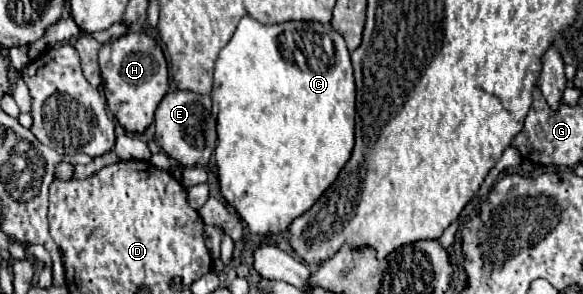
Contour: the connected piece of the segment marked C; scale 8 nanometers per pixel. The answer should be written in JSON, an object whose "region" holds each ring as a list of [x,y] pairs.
{"region":[[[243,17],[231,41],[221,49],[219,59],[215,63],[215,83],[211,93],[212,109],[217,122],[217,147],[215,147],[215,163],[219,167],[219,189],[229,205],[237,209],[241,219],[247,223],[247,229],[257,235],[279,235],[285,233],[289,223],[309,211],[313,203],[323,195],[323,191],[337,179],[339,171],[351,157],[351,149],[355,143],[356,86],[353,81],[353,67],[349,59],[349,51],[345,39],[331,27],[315,21],[287,21],[277,25],[263,25],[253,17]]]}

